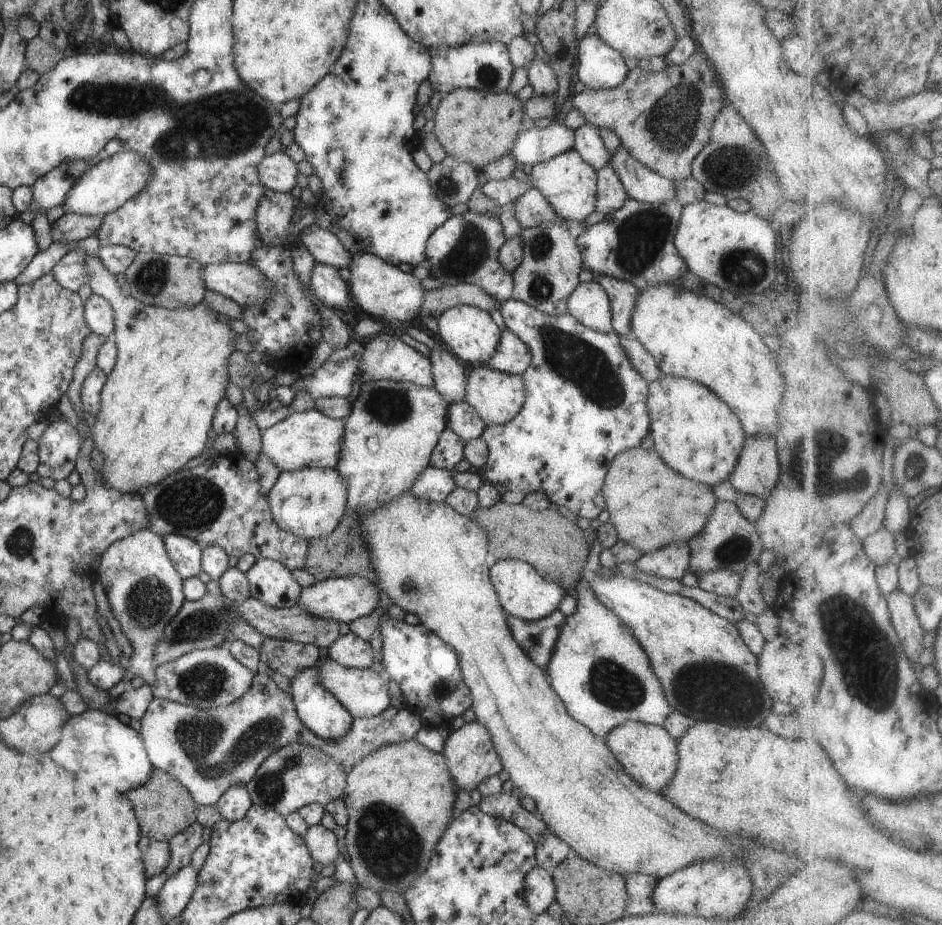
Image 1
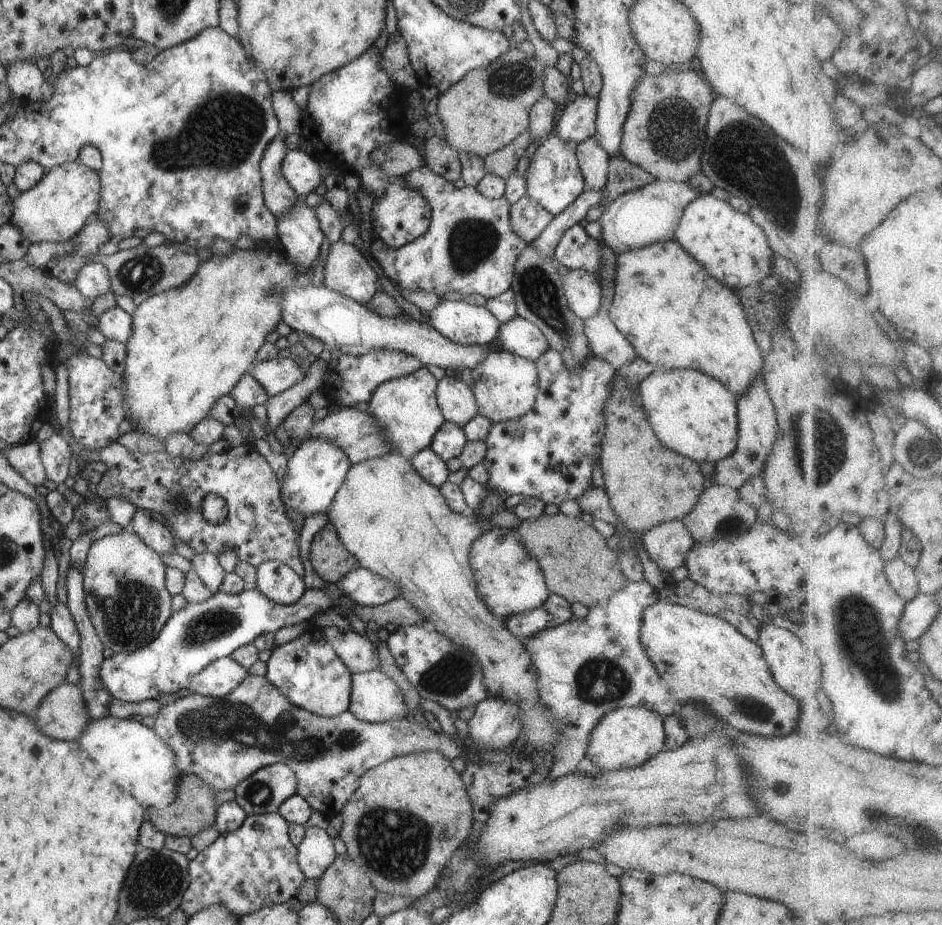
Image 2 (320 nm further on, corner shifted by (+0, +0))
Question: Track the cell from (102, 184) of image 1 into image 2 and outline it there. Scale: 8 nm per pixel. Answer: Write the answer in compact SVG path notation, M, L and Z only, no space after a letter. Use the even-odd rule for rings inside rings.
M80 161L52 167L37 185L11 199L9 222L20 229L30 244L70 241L84 228L88 217L98 211L100 191L99 174Z

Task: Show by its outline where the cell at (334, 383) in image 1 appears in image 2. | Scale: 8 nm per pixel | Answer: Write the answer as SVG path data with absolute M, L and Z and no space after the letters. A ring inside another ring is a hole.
M290 357L255 361L250 368L250 374L264 387L269 396L276 396L279 392L288 390L305 378L300 365Z

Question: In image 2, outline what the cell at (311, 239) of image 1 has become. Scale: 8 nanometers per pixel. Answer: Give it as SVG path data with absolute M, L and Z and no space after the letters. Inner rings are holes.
M282 137L273 138L265 148L259 164L263 197L266 206L273 212L276 219L286 211L291 211L298 200L296 192L281 171L281 164L287 151Z

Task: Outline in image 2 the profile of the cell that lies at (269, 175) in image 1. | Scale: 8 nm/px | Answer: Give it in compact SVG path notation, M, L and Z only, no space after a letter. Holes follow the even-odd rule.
M300 149L287 151L281 171L298 197L305 198L320 186L323 181L320 163L316 155L306 154Z

